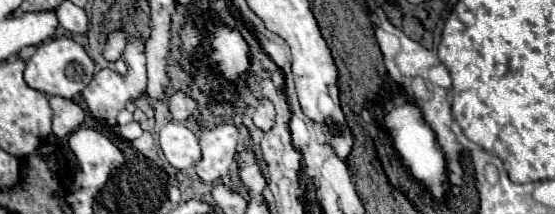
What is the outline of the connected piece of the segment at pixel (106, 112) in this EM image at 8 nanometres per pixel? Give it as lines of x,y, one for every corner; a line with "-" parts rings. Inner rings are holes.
134,37
126,51
124,51
124,61
128,65
128,75
122,77
118,73
114,73
112,69
102,69
100,73
94,75
94,79
90,81
90,85
82,91
84,101
88,103
90,113
100,119
106,121
110,125
116,125
116,115
124,109
128,99
136,99
140,93
146,91
146,57
144,57
144,43
140,37

